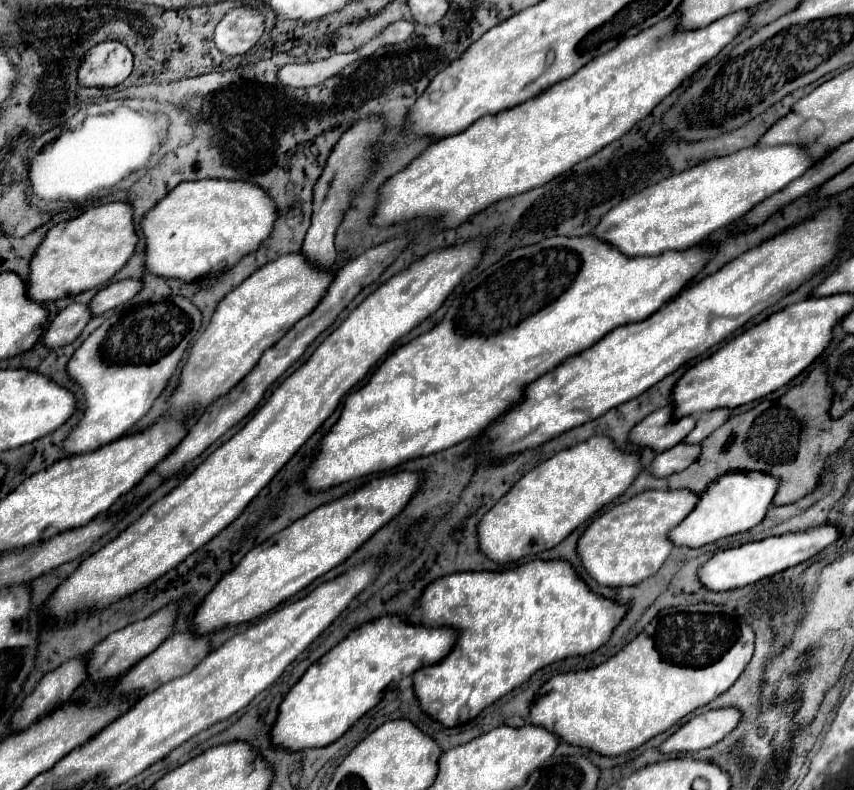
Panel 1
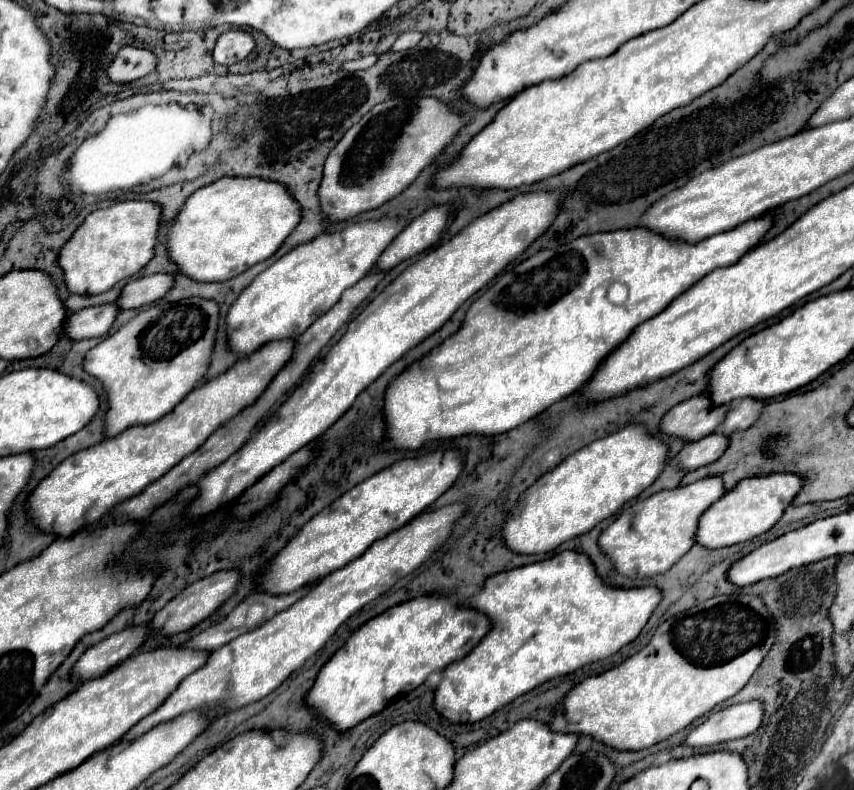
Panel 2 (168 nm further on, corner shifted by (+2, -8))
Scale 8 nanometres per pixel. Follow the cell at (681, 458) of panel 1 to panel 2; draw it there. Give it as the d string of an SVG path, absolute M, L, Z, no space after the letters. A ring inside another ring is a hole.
M713 432L711 436L687 444L677 456L677 464L681 466L681 470L691 472L695 468L715 462L727 450L727 446L729 446L729 436L721 432Z

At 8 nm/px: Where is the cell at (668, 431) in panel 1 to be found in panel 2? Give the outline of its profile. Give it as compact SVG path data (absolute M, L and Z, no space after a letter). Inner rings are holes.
M707 392L677 404L673 410L669 410L669 414L665 414L661 430L669 436L677 436L687 442L695 442L703 436L713 434L725 420L731 404L725 406L711 404L713 402Z

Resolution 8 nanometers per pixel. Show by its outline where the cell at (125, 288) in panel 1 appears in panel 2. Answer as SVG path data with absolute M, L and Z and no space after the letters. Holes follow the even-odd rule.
M151 274L143 276L137 280L131 280L125 284L121 298L119 298L119 308L141 308L147 304L153 304L163 298L173 288L173 274Z

